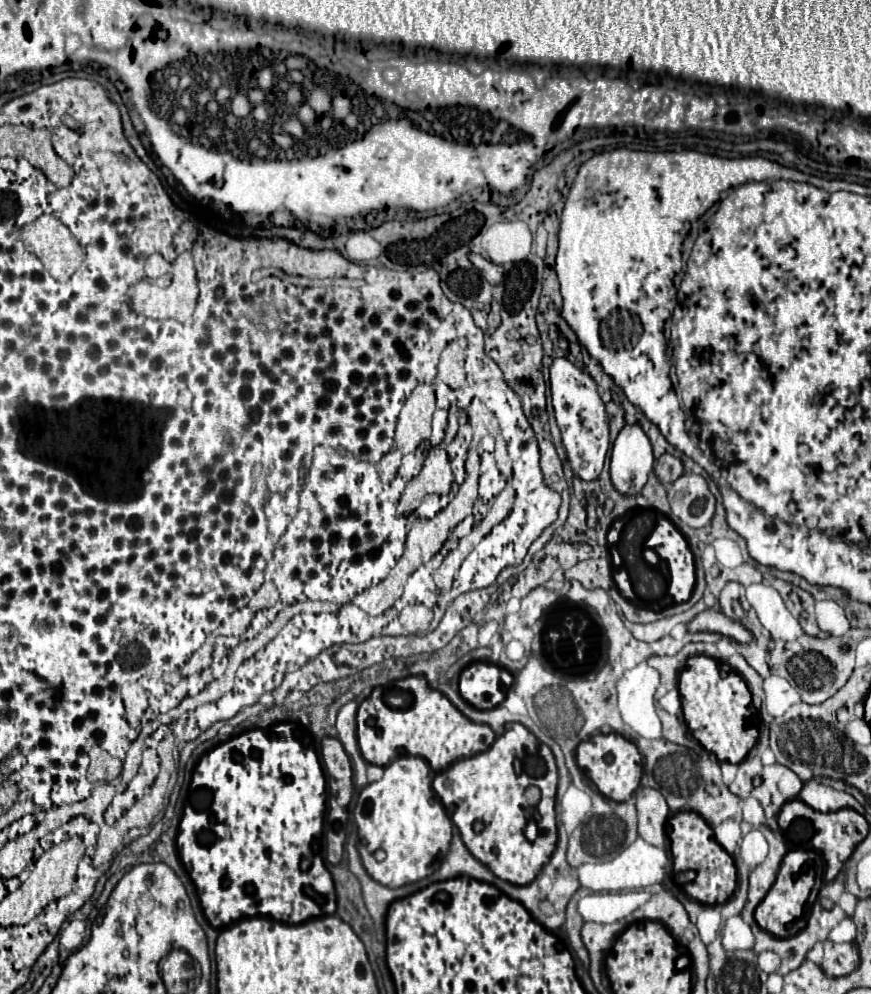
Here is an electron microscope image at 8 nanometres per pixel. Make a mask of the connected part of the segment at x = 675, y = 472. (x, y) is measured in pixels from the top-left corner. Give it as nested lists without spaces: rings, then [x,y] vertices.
[[[661,455],[655,463],[655,473],[663,485],[671,485],[681,477],[681,473],[685,473],[685,467],[675,455]]]

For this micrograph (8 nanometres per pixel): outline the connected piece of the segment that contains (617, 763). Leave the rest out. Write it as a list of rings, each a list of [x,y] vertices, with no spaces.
[[[617,733],[593,735],[589,741],[579,743],[575,757],[577,757],[577,767],[595,783],[599,793],[605,795],[607,799],[627,801],[633,795],[633,791],[639,787],[639,779],[641,779],[641,771],[643,771],[641,755],[639,755],[635,743],[631,743],[629,739],[625,739]]]

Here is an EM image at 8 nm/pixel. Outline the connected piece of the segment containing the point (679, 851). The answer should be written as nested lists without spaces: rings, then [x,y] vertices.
[[[681,811],[677,815],[673,815],[668,820],[671,825],[671,833],[669,834],[670,855],[673,862],[672,873],[685,871],[685,869],[693,869],[697,873],[693,885],[687,883],[685,891],[693,893],[693,899],[705,903],[705,905],[721,905],[725,903],[733,889],[735,889],[735,881],[737,881],[737,869],[733,865],[731,855],[715,841],[711,827],[705,823],[705,819],[693,811]]]

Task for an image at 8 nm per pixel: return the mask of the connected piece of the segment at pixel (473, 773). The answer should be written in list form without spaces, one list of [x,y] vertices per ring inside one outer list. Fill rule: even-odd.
[[[507,723],[503,735],[497,737],[487,751],[455,761],[447,771],[441,771],[433,779],[433,791],[439,795],[453,825],[459,829],[469,853],[487,865],[493,875],[513,885],[529,885],[555,849],[555,789],[557,767],[551,749],[521,723]],[[515,759],[519,759],[519,773],[515,769]],[[529,787],[541,791],[537,815],[533,815],[533,801],[527,799]],[[531,819],[535,819],[539,827],[535,843],[529,843],[523,837],[523,827]]]

